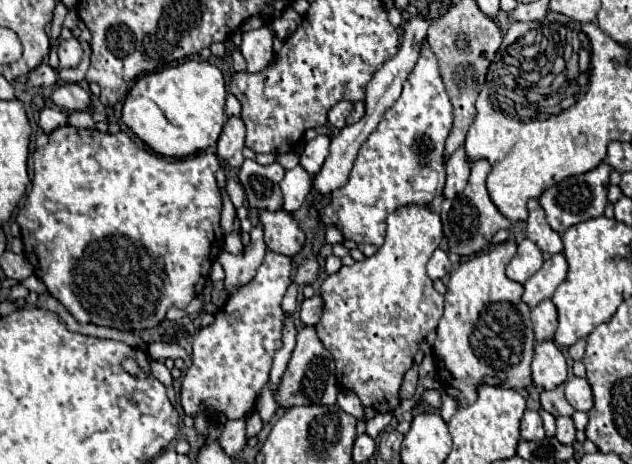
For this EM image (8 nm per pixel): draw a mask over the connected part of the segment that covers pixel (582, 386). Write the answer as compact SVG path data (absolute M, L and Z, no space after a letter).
M573 376L571 380L565 382L565 398L575 410L589 412L593 408L593 392L587 382L587 378L577 378Z

